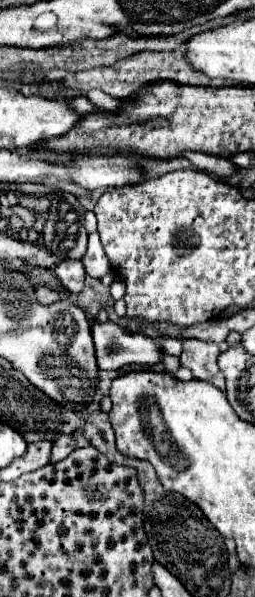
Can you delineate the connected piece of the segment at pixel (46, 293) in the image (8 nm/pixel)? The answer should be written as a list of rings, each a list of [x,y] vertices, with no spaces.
[[[37,287],[36,289],[36,301],[43,305],[50,305],[60,299],[60,295],[56,291],[52,291],[50,287]]]

